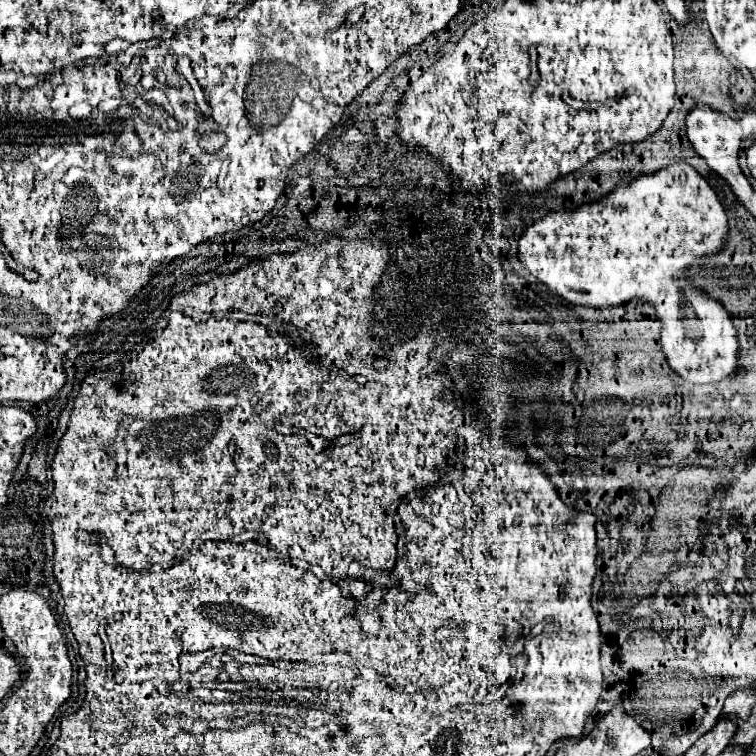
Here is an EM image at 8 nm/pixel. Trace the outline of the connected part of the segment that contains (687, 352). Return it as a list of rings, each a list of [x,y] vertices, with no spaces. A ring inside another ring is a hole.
[[[679,162],[651,173],[639,175],[629,185],[619,185],[601,201],[581,205],[571,213],[549,213],[535,221],[519,241],[519,261],[553,293],[565,301],[585,307],[606,308],[633,298],[647,299],[663,325],[661,345],[671,369],[687,379],[687,385],[717,385],[735,373],[737,335],[727,309],[693,289],[685,279],[687,267],[709,261],[725,245],[727,215],[709,183],[688,164]],[[618,293],[618,297],[601,297]]]

